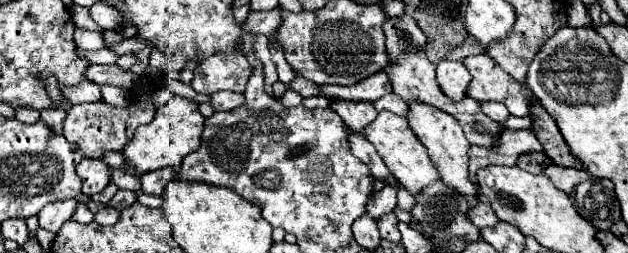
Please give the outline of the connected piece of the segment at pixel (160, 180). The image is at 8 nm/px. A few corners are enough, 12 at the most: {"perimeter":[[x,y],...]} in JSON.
{"perimeter":[[174,169],[140,175],[142,191],[162,195]]}

